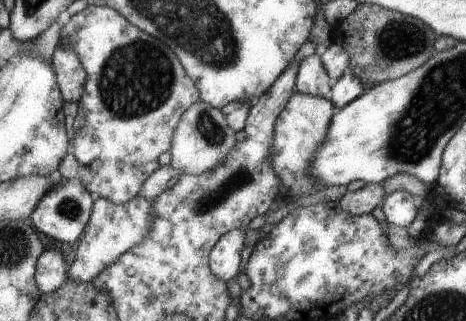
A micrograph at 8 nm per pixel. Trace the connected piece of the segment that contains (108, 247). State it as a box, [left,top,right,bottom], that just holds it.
[69,196,155,282]

